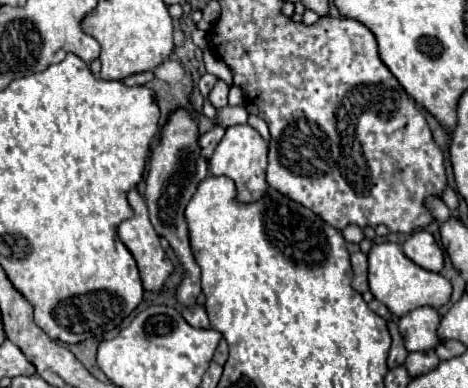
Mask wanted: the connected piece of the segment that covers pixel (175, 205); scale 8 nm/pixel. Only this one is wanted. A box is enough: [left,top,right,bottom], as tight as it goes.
[146,108,208,306]

